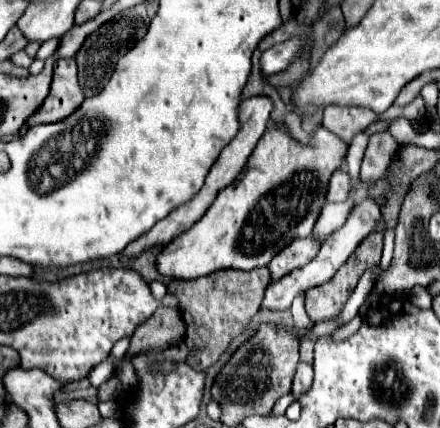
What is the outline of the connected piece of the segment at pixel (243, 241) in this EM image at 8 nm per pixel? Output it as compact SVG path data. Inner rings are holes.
M275 123L271 129L265 131L265 135L259 139L253 155L249 157L249 163L245 165L245 171L239 175L239 179L225 187L213 201L213 205L207 209L207 213L185 233L177 235L171 243L163 247L163 251L157 257L157 269L161 275L175 277L175 279L195 279L203 275L211 275L219 269L243 269L251 271L257 267L269 265L269 261L285 249L293 239L297 237L309 237L313 231L315 221L319 219L319 213L325 205L327 187L333 171L337 171L347 155L347 143L341 141L337 135L329 133L323 125L319 125L311 141L313 147L301 145L297 139L289 135L289 131Z

